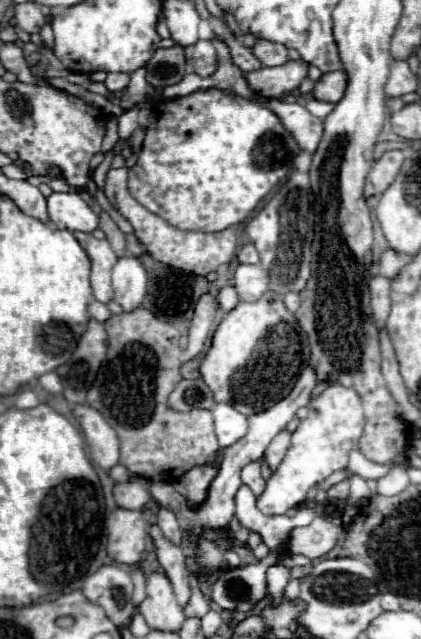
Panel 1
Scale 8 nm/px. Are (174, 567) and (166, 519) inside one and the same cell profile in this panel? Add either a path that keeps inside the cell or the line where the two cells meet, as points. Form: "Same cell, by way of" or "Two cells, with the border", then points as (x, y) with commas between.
Two cells, with the border (154, 521), (160, 526), (160, 529), (163, 531), (164, 537), (167, 537), (168, 541), (173, 541), (176, 545), (183, 545)

